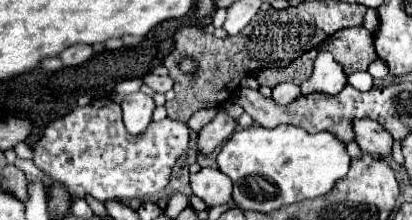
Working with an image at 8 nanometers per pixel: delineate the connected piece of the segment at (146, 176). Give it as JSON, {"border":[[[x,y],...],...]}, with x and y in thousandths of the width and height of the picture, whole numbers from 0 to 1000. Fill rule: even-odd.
{"border":[[[267,459],[252,486],[184,486],[165,523],[131,541],[112,568],[102,623],[83,650],[83,741],[121,805],[146,823],[165,868],[170,895],[199,895],[204,877],[233,895],[238,914],[257,905],[320,905],[320,895],[354,895],[374,886],[398,859],[398,823],[413,805],[417,750],[432,732],[437,705],[456,686],[461,641],[461,577],[427,541],[393,541],[383,559],[364,559],[364,577],[340,614],[316,614],[296,559],[296,495],[282,459]]]}

